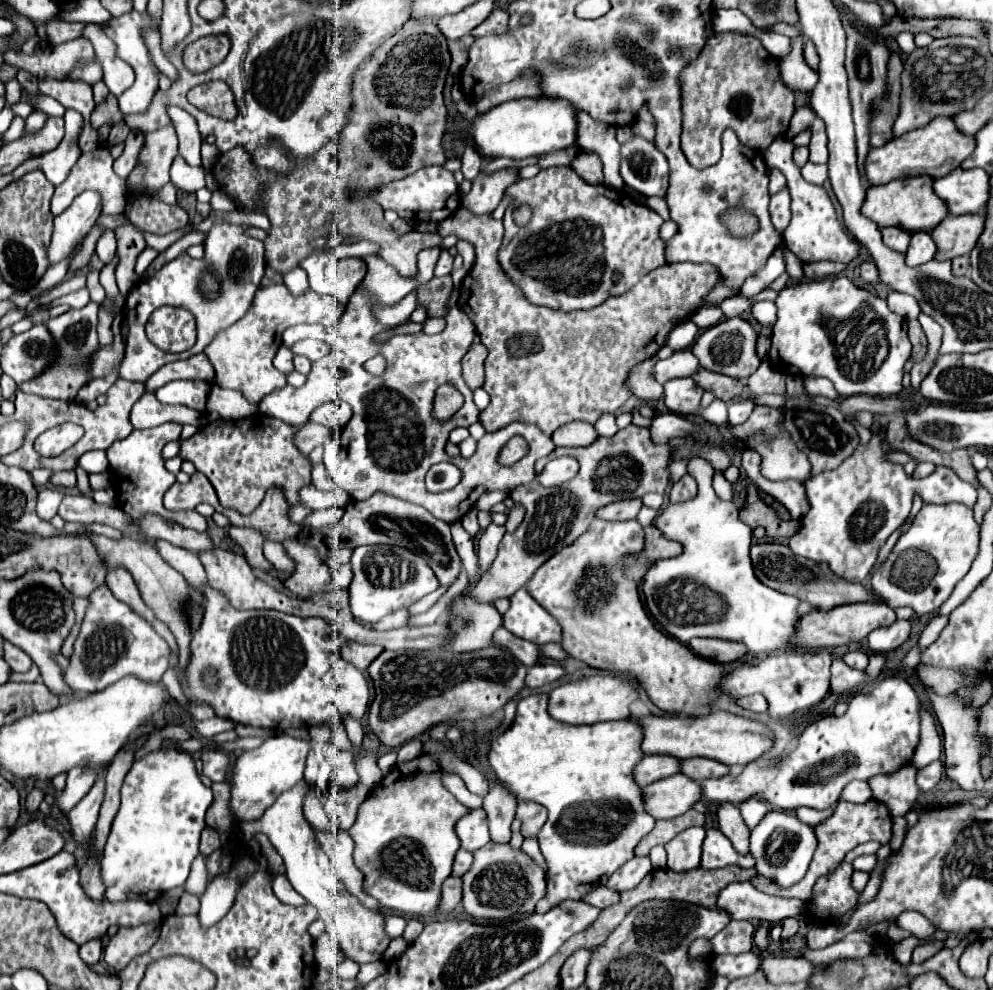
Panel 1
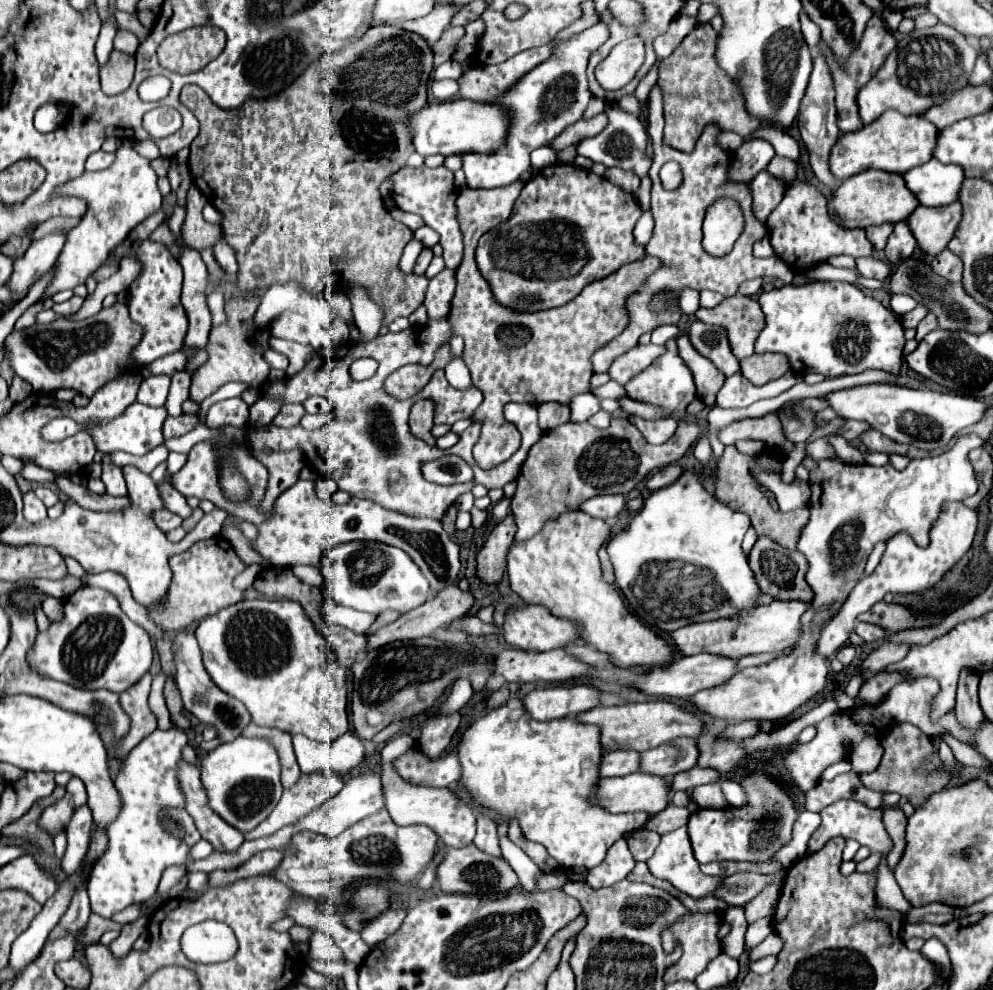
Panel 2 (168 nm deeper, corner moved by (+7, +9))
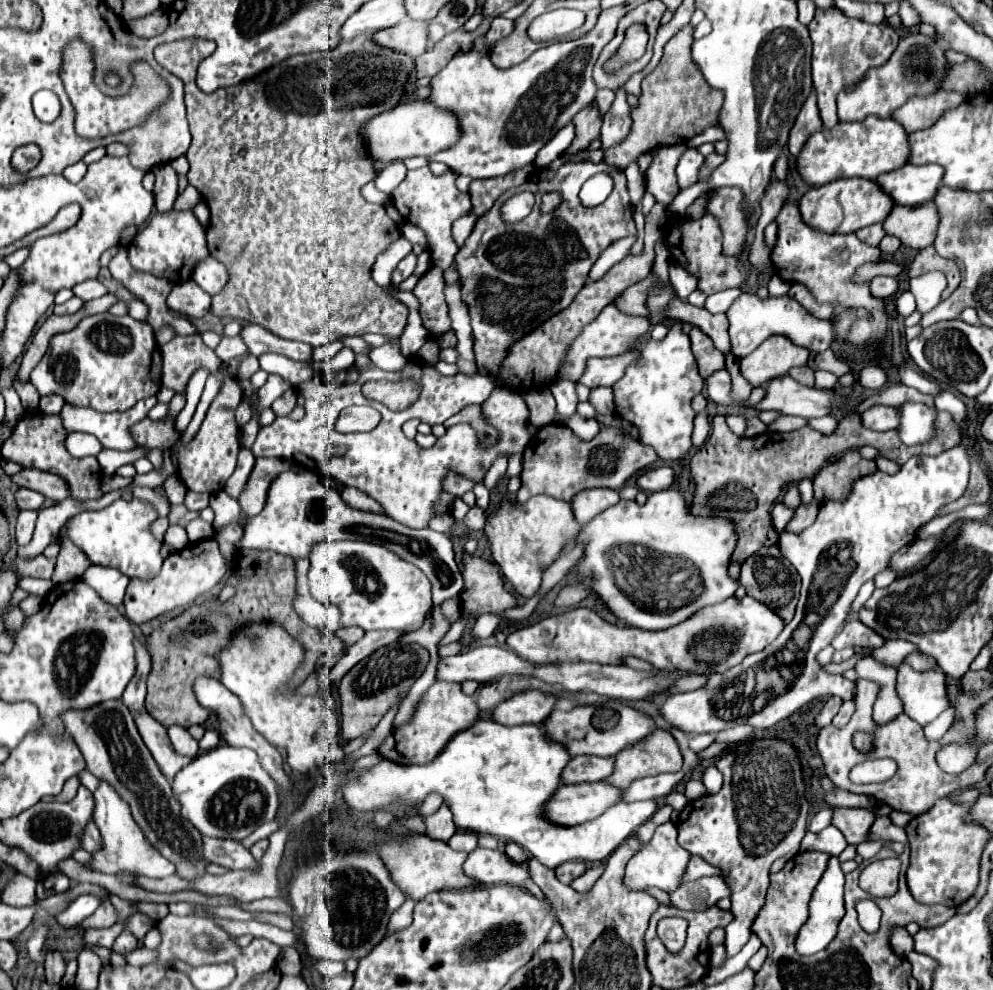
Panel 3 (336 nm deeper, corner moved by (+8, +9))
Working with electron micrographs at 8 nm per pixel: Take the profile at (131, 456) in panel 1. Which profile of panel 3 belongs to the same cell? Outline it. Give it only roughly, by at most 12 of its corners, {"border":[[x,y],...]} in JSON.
{"border":[[156,397],[124,413],[64,405],[62,427],[92,433],[106,449],[130,451],[128,427],[142,421]]}

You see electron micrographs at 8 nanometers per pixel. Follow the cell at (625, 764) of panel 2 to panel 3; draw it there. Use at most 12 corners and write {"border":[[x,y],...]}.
{"border":[[572,757],[562,783],[600,781],[614,771],[604,757]]}

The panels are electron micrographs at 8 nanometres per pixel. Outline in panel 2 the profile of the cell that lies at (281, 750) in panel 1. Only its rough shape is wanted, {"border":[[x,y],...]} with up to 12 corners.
{"border":[[237,737],[201,761],[209,807],[251,831],[279,803],[269,739]]}

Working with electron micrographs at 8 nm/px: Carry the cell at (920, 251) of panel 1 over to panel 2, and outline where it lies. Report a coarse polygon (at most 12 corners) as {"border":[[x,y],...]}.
{"border":[[905,221],[895,223],[887,241],[885,257],[889,263],[911,257],[913,239]]}

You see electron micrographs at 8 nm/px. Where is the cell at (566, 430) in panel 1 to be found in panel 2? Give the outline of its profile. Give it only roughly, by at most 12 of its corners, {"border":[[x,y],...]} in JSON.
{"border":[[543,403],[539,427],[549,431],[571,421],[571,409],[561,403]]}

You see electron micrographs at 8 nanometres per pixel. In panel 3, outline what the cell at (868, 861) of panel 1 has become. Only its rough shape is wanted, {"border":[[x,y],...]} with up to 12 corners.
{"border":[[836,827],[806,833],[802,851],[840,855],[846,847]]}

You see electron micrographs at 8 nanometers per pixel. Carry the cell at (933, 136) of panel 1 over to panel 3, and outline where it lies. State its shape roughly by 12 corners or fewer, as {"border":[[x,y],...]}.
{"border":[[868,117],[812,133],[796,157],[812,187],[906,165],[908,133]]}

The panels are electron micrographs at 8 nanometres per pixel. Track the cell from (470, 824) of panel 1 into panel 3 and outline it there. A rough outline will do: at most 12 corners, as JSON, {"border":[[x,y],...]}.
{"border":[[474,833],[452,836],[448,845],[456,851],[470,853],[476,849]]}

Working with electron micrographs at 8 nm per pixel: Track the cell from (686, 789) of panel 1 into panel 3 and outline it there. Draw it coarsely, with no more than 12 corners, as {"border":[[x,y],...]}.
{"border":[[608,783],[560,785],[544,803],[550,823],[572,827],[620,801]]}

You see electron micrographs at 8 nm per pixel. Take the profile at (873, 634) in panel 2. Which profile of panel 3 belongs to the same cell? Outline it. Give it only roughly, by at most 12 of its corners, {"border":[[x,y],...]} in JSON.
{"border":[[860,619],[836,635],[832,647],[882,647],[886,641]]}

